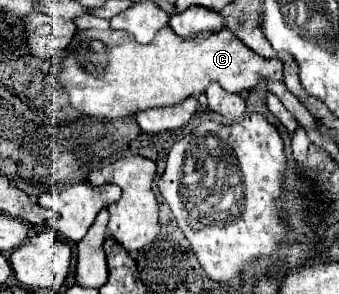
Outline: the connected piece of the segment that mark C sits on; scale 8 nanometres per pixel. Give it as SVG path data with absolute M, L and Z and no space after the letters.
M169 26L157 32L157 40L151 44L139 44L129 32L123 30L77 30L73 42L67 48L67 56L59 62L59 72L51 68L47 74L47 102L49 98L71 98L79 116L95 118L97 122L111 122L127 116L135 116L139 110L155 106L175 106L189 96L197 96L207 90L209 84L217 82L227 92L247 92L259 86L261 80L283 82L283 62L267 60L247 48L227 28L219 32L199 32L193 36L177 36Z

